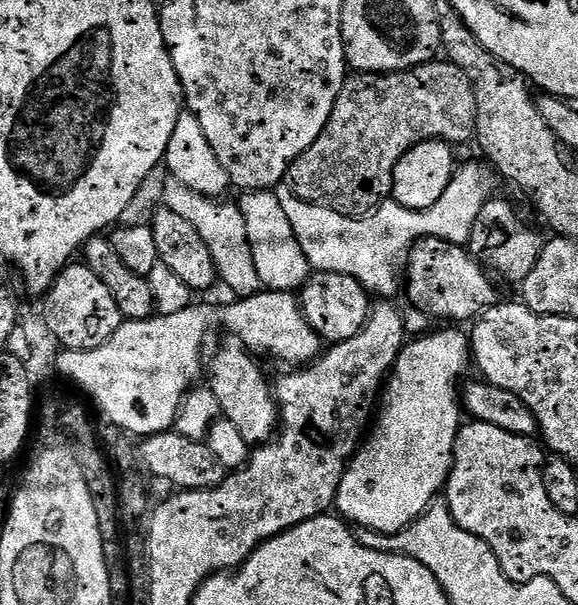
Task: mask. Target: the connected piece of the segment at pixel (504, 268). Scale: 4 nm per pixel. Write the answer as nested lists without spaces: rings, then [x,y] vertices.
[[[498,198],[487,199],[484,209],[480,209],[476,225],[472,225],[468,250],[491,272],[502,274],[508,282],[520,285],[528,273],[532,273],[536,261],[540,261],[544,235],[529,227],[525,217],[508,200]]]

